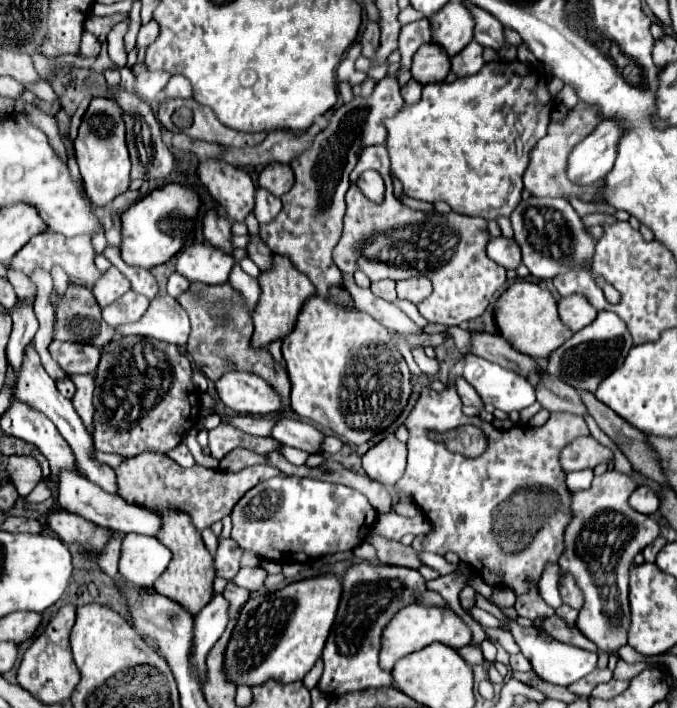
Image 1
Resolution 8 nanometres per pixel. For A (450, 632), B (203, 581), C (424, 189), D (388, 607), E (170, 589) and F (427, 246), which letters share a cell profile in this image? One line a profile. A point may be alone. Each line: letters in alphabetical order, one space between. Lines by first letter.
A
B E
C
D
F

